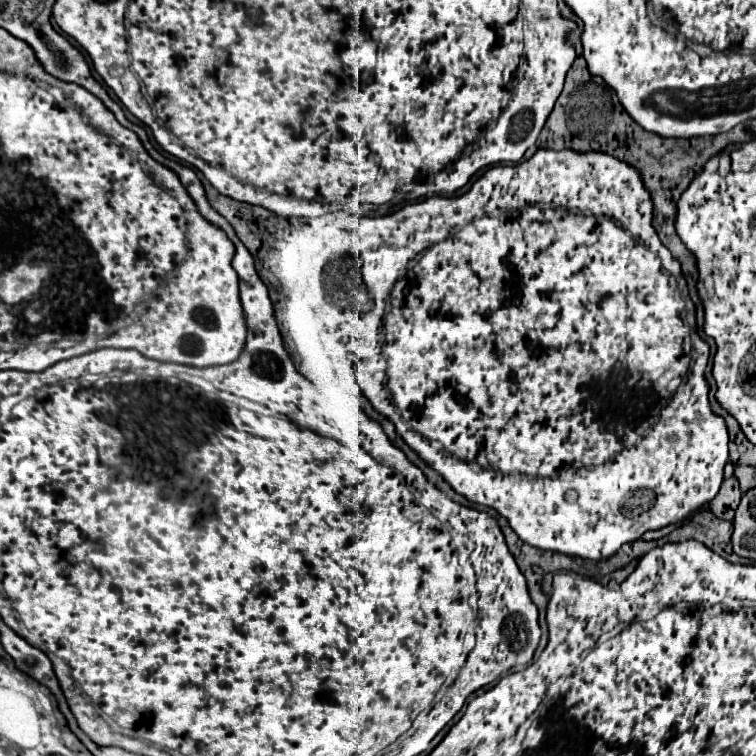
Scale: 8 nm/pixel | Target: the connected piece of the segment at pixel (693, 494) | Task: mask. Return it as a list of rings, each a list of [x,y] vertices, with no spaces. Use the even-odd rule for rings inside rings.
[[[540,148],[530,160],[520,162],[518,166],[494,166],[486,170],[470,186],[470,190],[460,196],[432,196],[422,202],[406,204],[388,216],[358,218],[358,222],[354,222],[354,238],[350,238],[354,246],[346,246],[346,250],[358,258],[358,278],[362,278],[366,294],[370,294],[370,306],[352,312],[352,318],[358,330],[358,340],[378,340],[378,322],[382,322],[378,346],[384,366],[384,382],[382,378],[372,378],[372,366],[364,368],[364,374],[356,374],[356,382],[370,402],[382,404],[382,408],[374,410],[394,422],[402,440],[416,450],[432,470],[436,470],[458,494],[466,496],[470,502],[494,508],[508,520],[516,536],[534,548],[554,550],[586,560],[606,560],[624,544],[642,538],[644,532],[682,522],[696,508],[708,504],[720,490],[724,466],[729,461],[729,437],[724,418],[712,412],[708,400],[710,386],[705,371],[710,348],[698,334],[695,305],[690,299],[680,262],[672,258],[656,234],[648,234],[648,226],[652,226],[652,212],[654,204],[650,192],[642,182],[640,170],[632,164],[618,160],[608,152],[576,152],[570,148],[556,152]],[[468,218],[472,220],[462,226],[462,222]],[[430,242],[436,244],[394,284],[394,278],[398,278],[398,274],[402,274],[402,270],[406,270],[406,266],[410,266],[410,262],[414,262],[414,258],[418,258],[418,254],[422,254]],[[684,376],[684,390],[678,390]],[[428,446],[436,446],[440,450],[432,454]],[[568,490],[578,494],[576,500],[570,502],[566,498]]]

